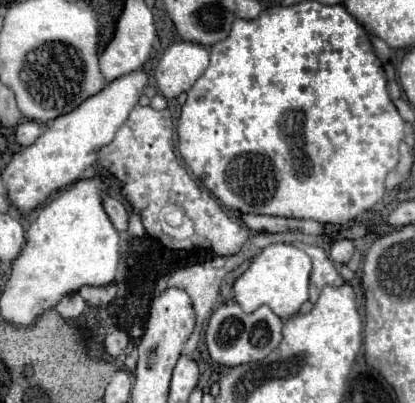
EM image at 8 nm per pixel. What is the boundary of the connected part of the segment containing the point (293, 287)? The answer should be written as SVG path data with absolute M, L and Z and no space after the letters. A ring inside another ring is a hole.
M273 243L265 247L251 263L251 267L235 281L233 293L235 301L243 307L243 311L251 313L259 305L271 307L271 311L281 317L283 321L293 317L301 305L309 299L309 273L313 269L313 263L309 261L309 255L297 247L291 247L287 243Z

